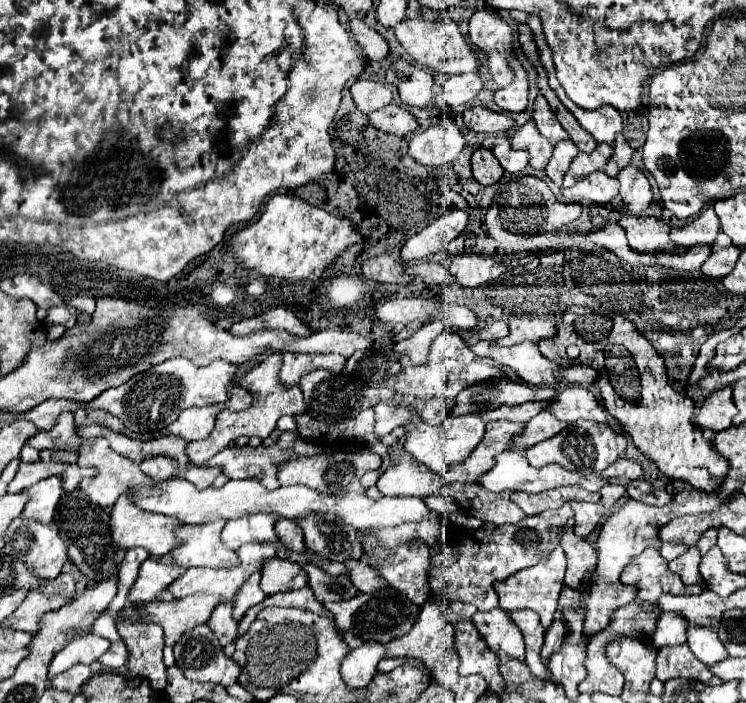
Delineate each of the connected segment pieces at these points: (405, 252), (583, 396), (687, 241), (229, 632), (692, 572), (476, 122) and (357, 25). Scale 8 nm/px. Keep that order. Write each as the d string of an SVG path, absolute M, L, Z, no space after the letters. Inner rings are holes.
M450 211L450 213L446 213L446 215L442 215L440 219L436 219L434 223L430 223L424 231L412 235L412 237L406 241L406 245L404 245L402 251L400 251L404 261L416 261L416 259L424 259L424 257L428 257L428 255L434 255L434 253L438 253L440 249L444 249L452 239L456 239L456 237L464 231L464 227L466 227L466 223L468 223L468 215L466 215L466 213L462 213L462 211ZM446 215L454 215L454 217L456 217L456 227L450 225L450 217L446 217Z
M598 385L562 389L558 399L548 405L548 411L566 423L576 423L578 419L590 419L598 423L608 421L608 411L602 407L602 393Z
M708 207L694 221L690 221L682 227L672 227L670 239L672 239L674 245L680 245L680 247L688 249L688 247L694 247L698 243L712 245L718 233L720 233L718 215L714 213L712 207Z
M220 603L208 621L208 627L214 631L218 641L226 647L234 643L234 637L238 633L238 623L232 619L232 605L230 603Z
M690 547L684 555L670 561L670 571L678 573L686 585L702 585L698 565L700 565L700 551L696 547Z
M472 107L464 111L464 123L478 133L502 133L514 127L514 119L506 113L498 113L486 107Z
M354 17L350 21L350 31L354 33L360 49L366 53L368 59L384 61L388 57L388 43L386 43L386 39L378 31L368 27L364 21Z

